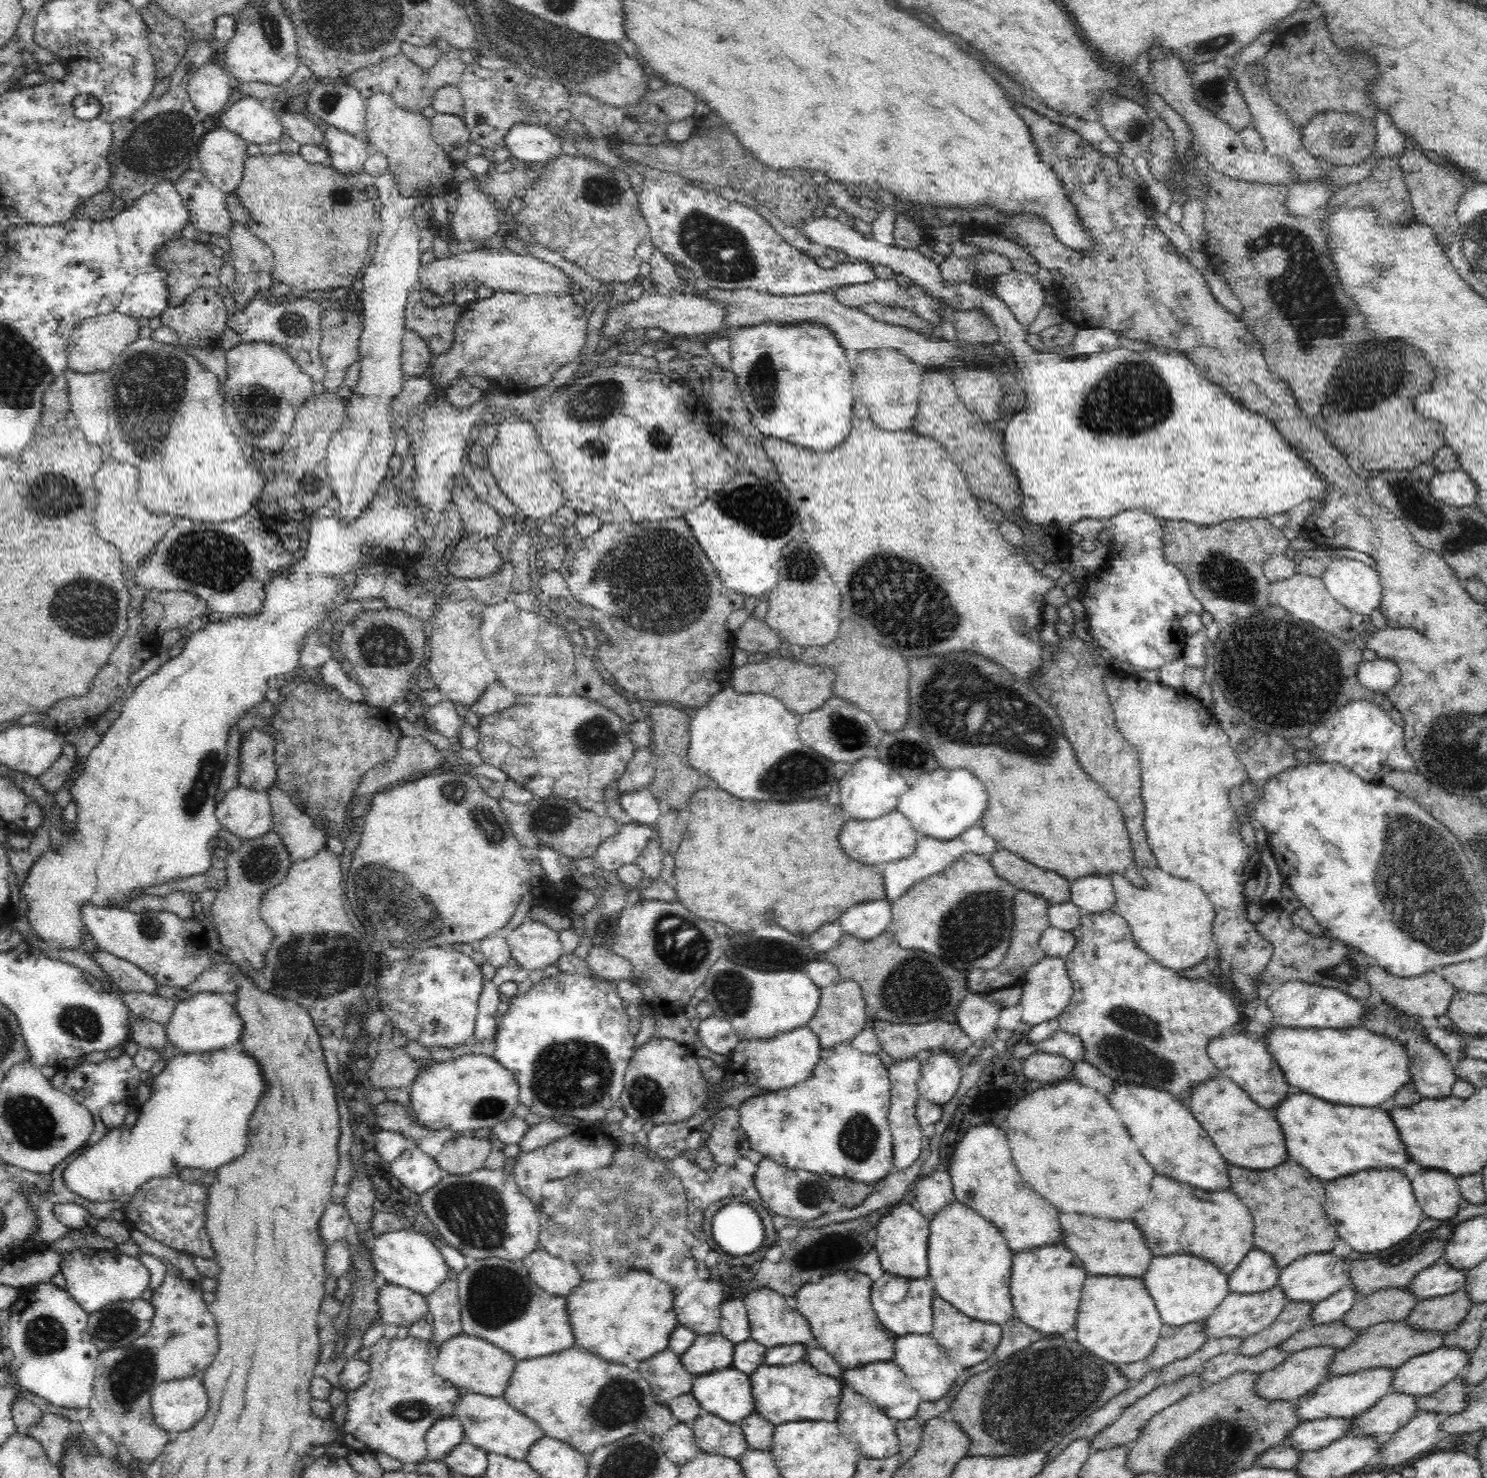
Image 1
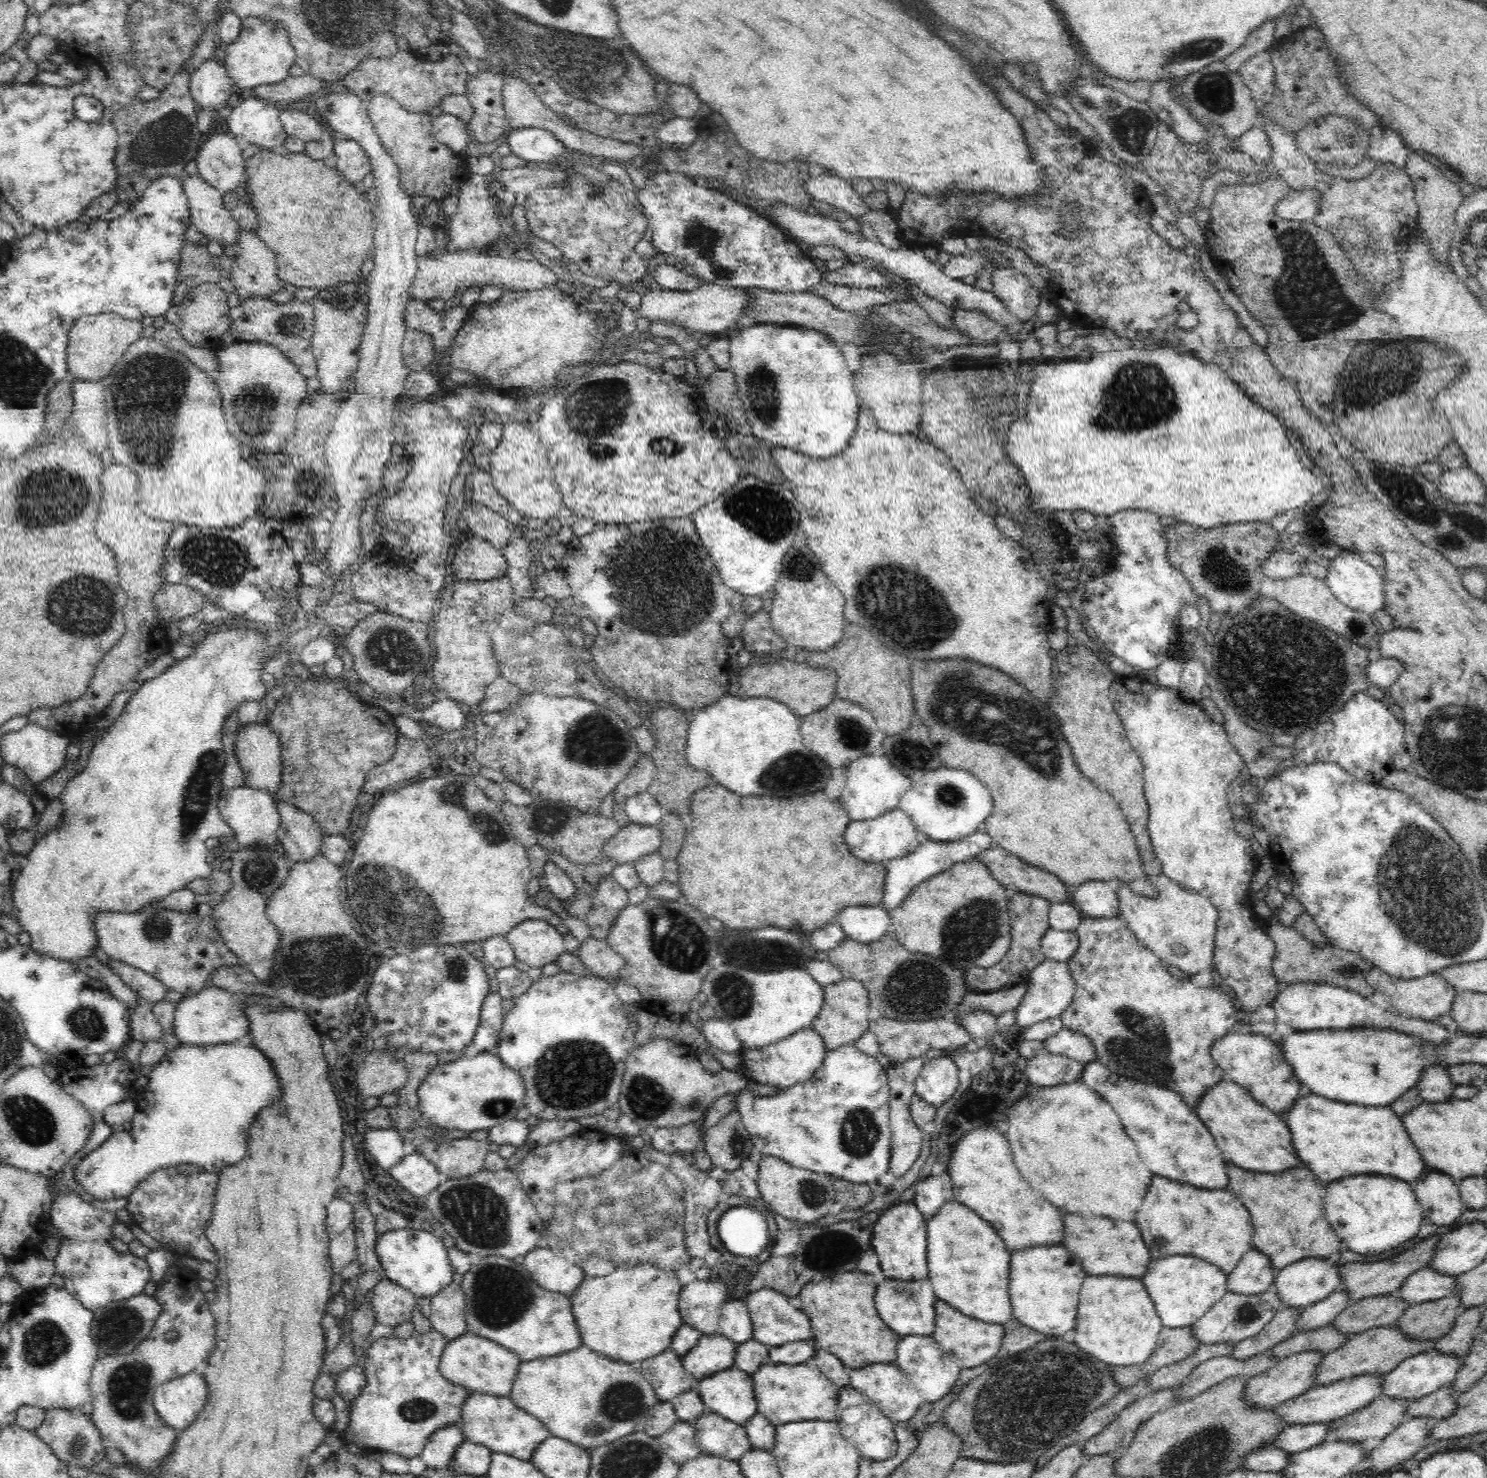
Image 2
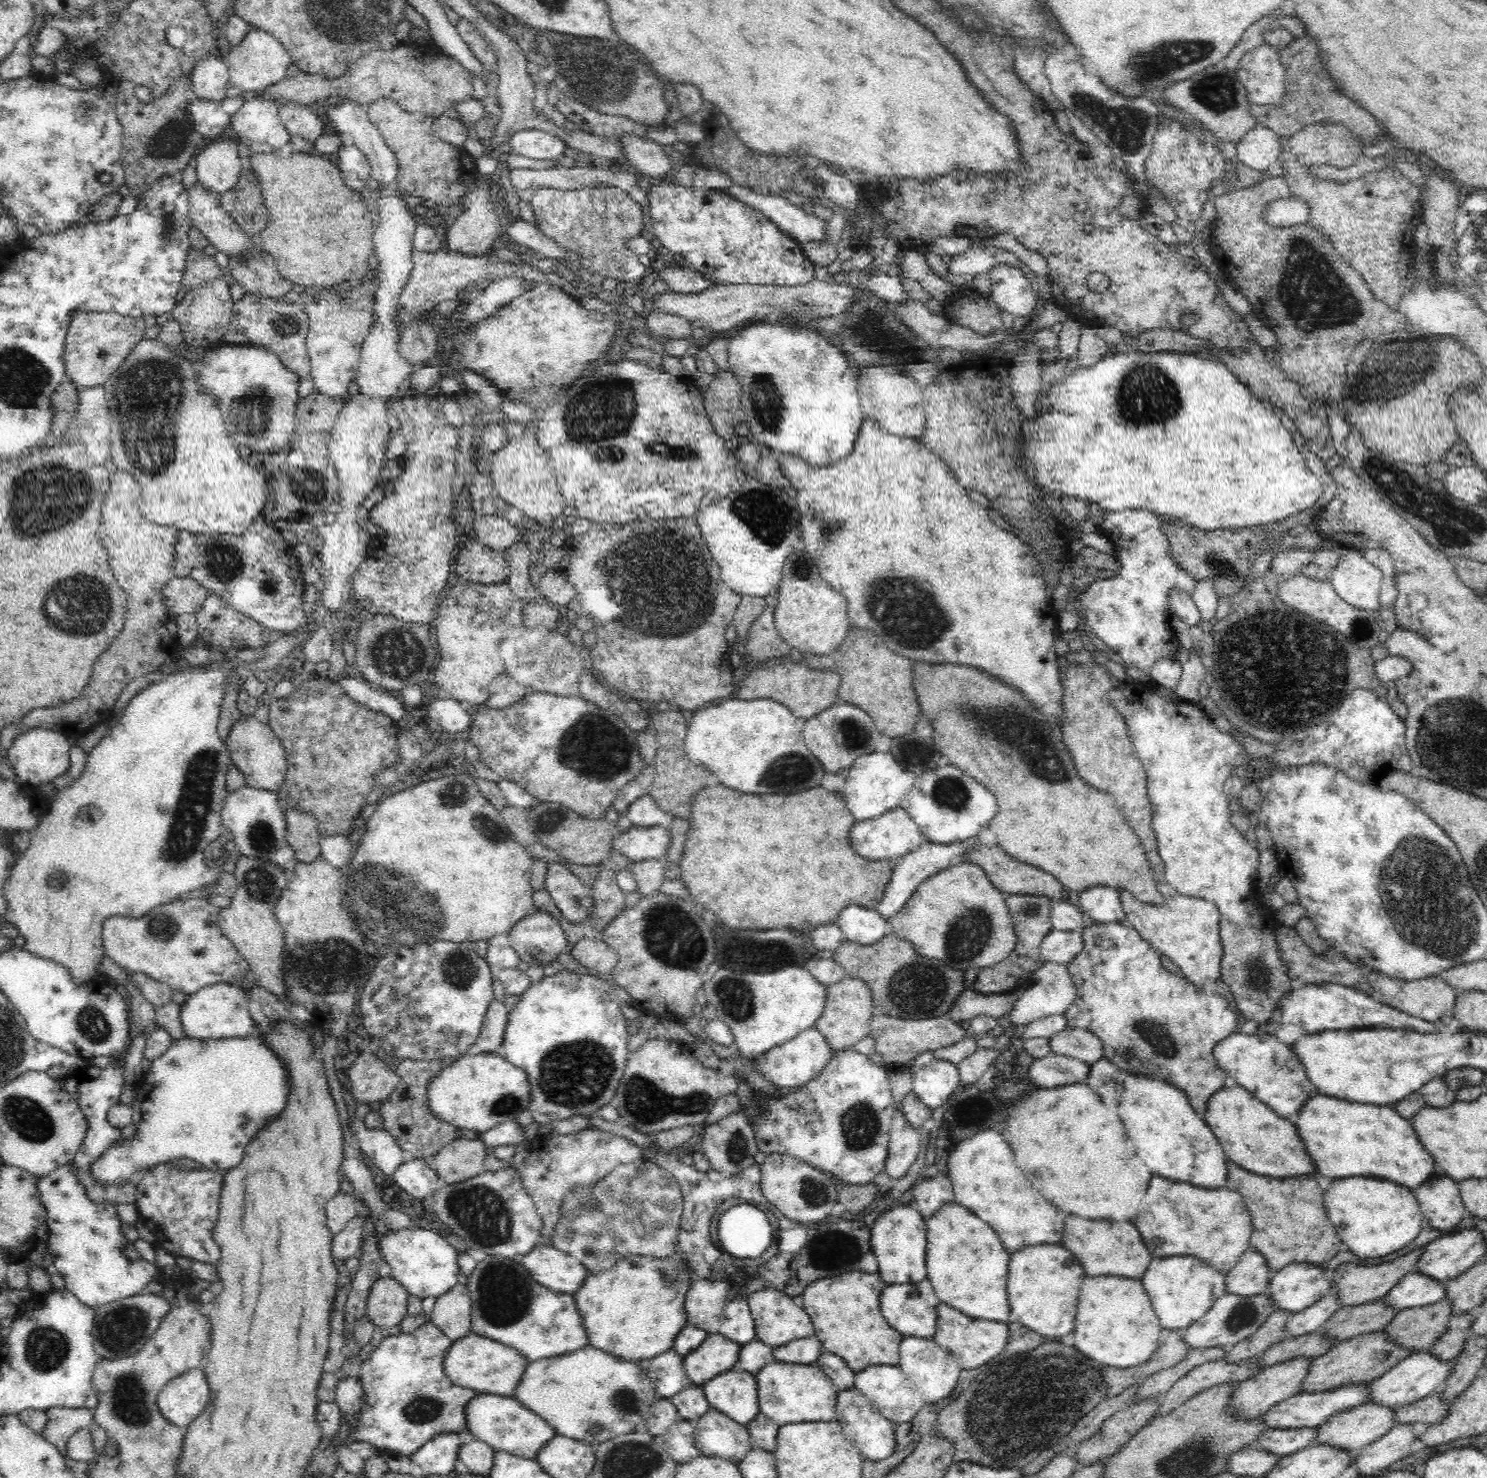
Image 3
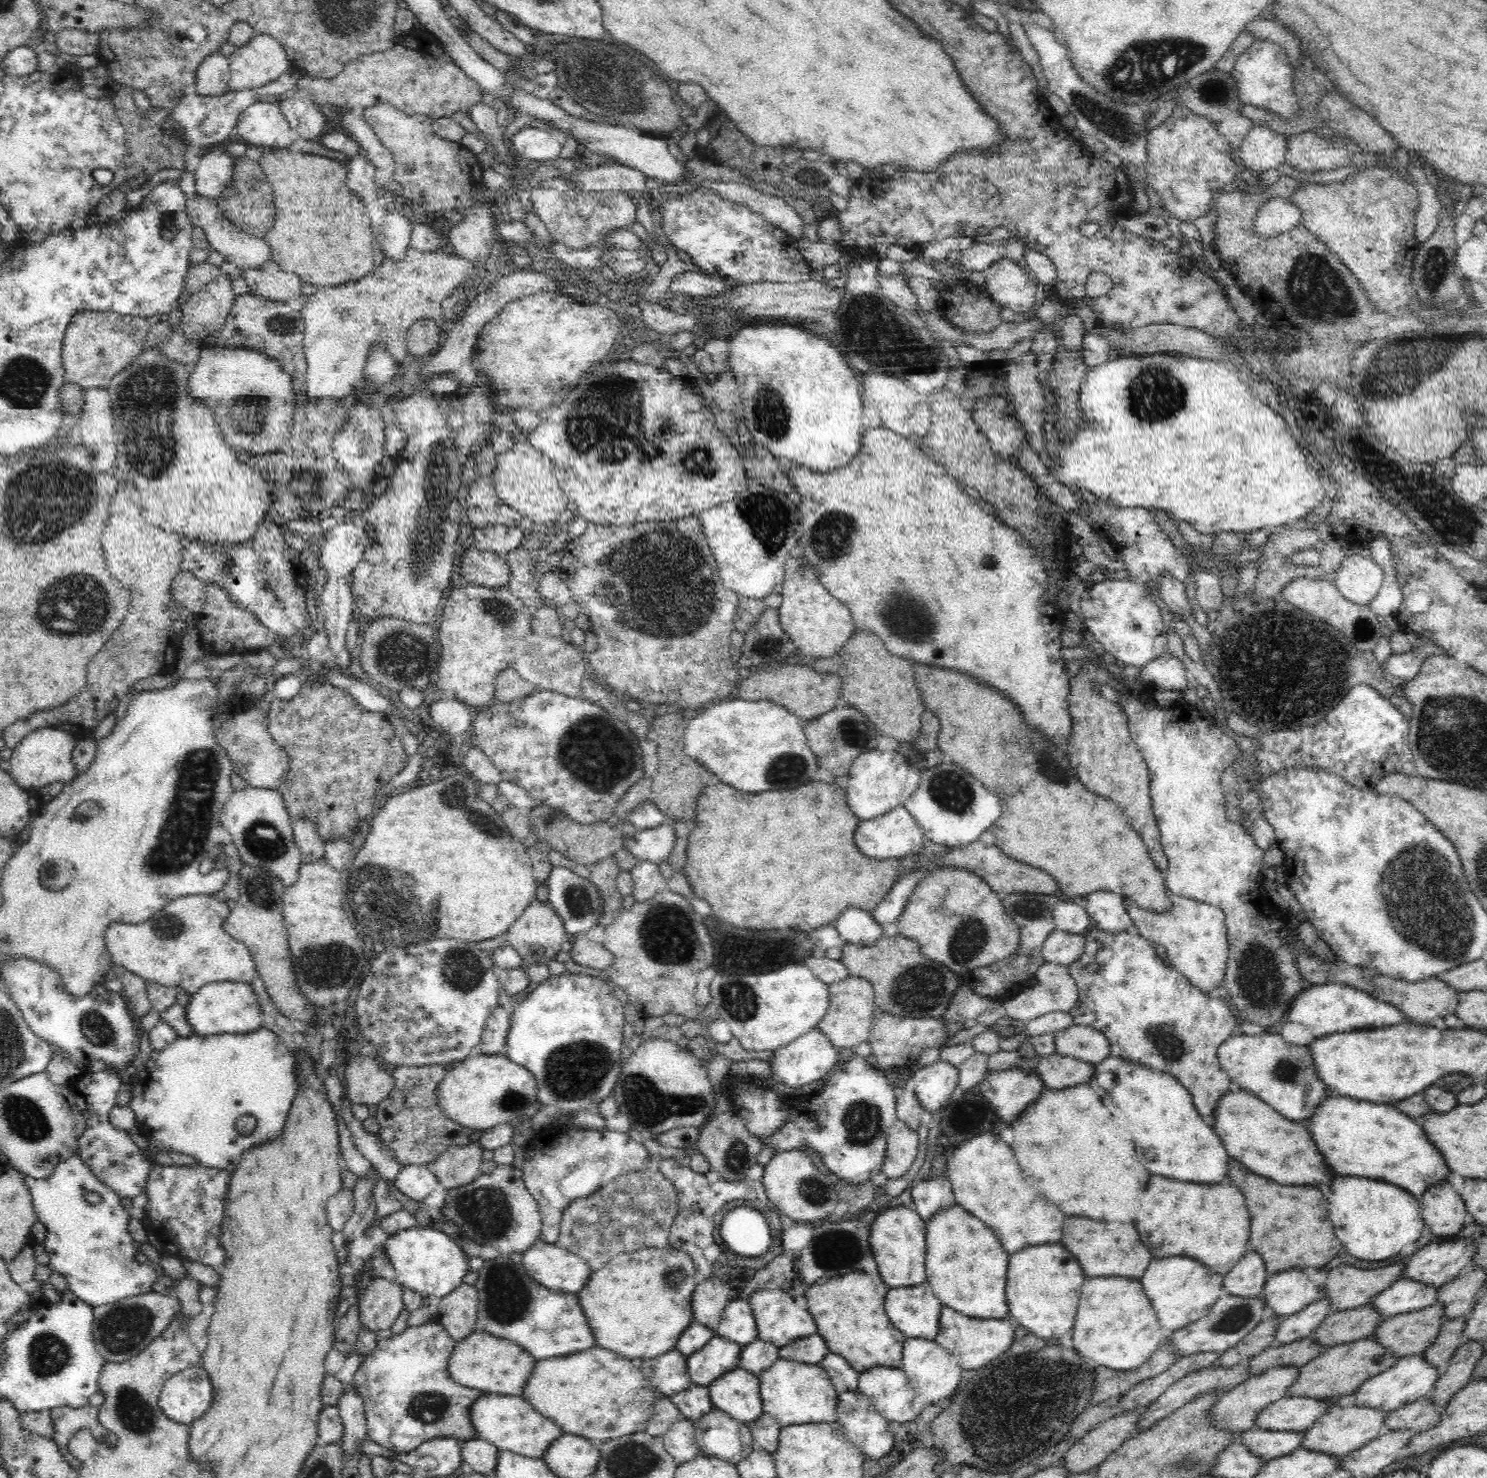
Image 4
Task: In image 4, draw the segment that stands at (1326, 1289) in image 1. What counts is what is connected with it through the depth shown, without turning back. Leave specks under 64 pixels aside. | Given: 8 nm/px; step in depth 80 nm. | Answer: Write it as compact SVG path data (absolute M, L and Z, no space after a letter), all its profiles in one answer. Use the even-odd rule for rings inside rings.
M1298 1267L1288 1268L1280 1274L1272 1274L1264 1284L1262 1298L1266 1306L1274 1310L1279 1326L1287 1316L1300 1312L1308 1304L1317 1301L1323 1295L1323 1285L1312 1282L1308 1271Z

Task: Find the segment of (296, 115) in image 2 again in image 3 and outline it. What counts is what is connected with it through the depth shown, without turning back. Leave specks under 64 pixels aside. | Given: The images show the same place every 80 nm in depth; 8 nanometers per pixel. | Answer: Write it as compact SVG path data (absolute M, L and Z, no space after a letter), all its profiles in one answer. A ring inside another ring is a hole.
M297 102L280 103L279 119L291 135L298 134L312 142L322 136L326 124L309 105Z

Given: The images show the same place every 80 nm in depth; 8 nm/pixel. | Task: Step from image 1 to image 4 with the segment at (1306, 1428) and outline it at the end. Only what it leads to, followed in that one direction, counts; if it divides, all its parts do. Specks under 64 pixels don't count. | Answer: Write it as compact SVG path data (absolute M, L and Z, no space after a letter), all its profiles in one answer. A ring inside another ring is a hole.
M1254 1428L1243 1434L1241 1442L1252 1451L1256 1457L1262 1457L1265 1461L1286 1456L1296 1448L1304 1438L1304 1431L1268 1431Z

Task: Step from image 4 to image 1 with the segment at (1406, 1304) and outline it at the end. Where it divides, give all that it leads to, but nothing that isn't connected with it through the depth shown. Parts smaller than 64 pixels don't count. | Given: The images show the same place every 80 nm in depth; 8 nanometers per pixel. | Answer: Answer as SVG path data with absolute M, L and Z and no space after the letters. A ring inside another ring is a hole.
M1440 1258L1432 1266L1424 1268L1408 1287L1418 1300L1444 1296L1466 1285L1466 1272Z

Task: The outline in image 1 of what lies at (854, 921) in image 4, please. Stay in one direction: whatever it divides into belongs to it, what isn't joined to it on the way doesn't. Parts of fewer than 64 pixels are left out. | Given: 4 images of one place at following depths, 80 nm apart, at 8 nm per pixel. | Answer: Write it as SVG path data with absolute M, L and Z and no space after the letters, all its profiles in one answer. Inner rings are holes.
M888 898L864 902L848 908L838 922L848 935L860 940L872 940L887 930L892 920Z

